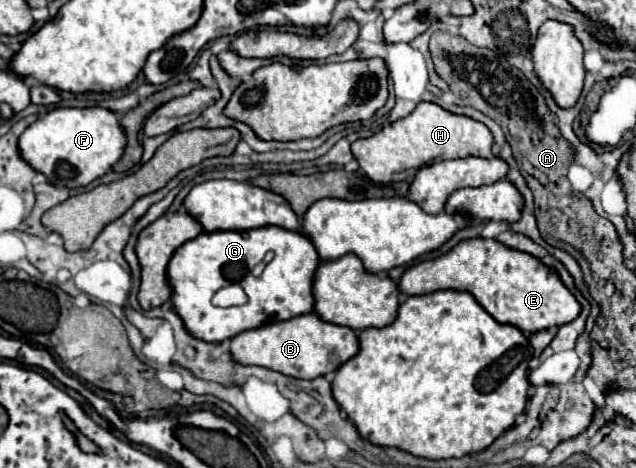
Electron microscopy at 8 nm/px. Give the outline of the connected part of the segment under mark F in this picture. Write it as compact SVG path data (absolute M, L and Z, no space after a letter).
M57 107L31 123L19 137L23 159L59 187L85 187L103 177L123 157L125 145L119 115L103 107Z

